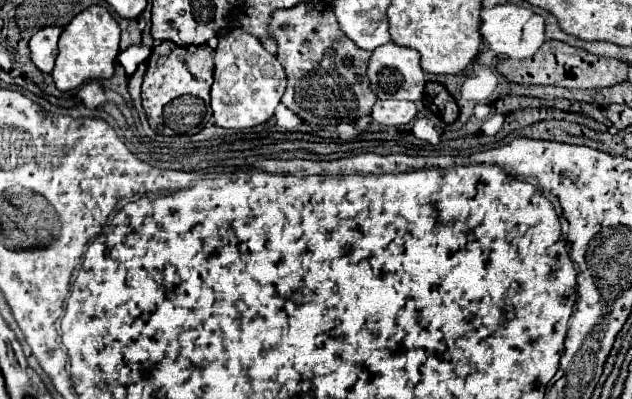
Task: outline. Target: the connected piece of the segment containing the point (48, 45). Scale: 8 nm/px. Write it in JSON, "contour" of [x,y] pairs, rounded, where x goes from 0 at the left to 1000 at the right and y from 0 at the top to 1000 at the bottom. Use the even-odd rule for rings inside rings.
{"contour":[[[76,65],[76,70],[60,75],[47,95],[47,135],[51,135],[51,155],[57,160],[60,175],[82,180],[85,150],[92,135],[92,90],[95,90],[95,70]]]}

